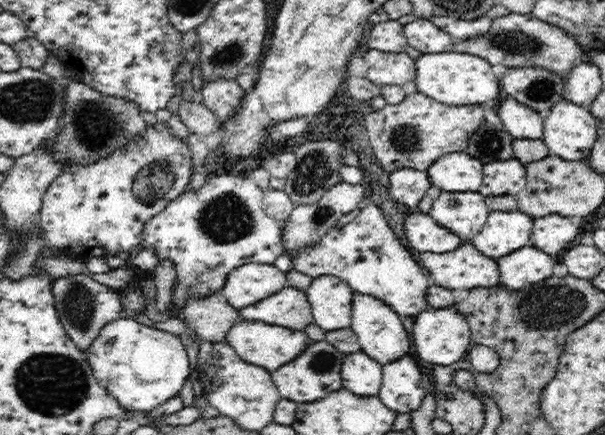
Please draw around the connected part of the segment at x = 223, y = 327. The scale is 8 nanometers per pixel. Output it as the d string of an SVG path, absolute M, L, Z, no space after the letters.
M212 289L204 299L190 299L183 307L187 325L206 341L225 341L228 331L240 321L238 310L228 304L219 290Z

